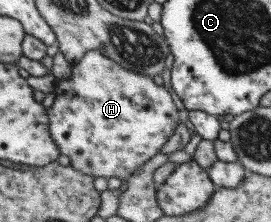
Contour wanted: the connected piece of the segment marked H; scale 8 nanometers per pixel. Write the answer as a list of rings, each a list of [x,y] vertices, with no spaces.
[[[99,50],[85,52],[79,62],[71,66],[69,79],[54,81],[52,92],[53,103],[46,110],[52,141],[57,145],[59,154],[69,157],[69,165],[92,177],[108,179],[115,176],[121,183],[127,182],[143,162],[160,152],[179,124],[178,110],[163,86],[155,84],[150,76],[123,69]]]

